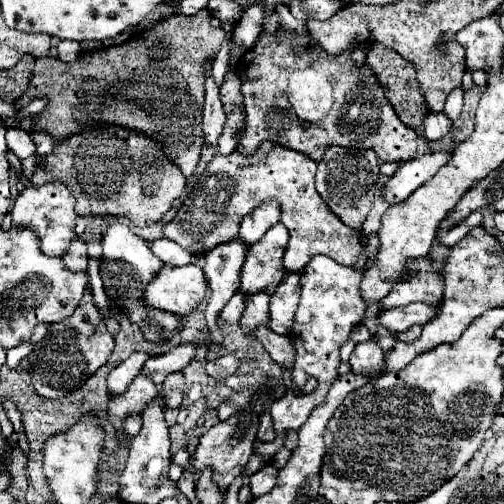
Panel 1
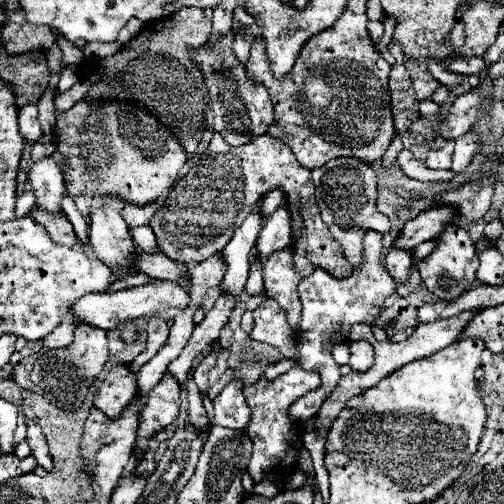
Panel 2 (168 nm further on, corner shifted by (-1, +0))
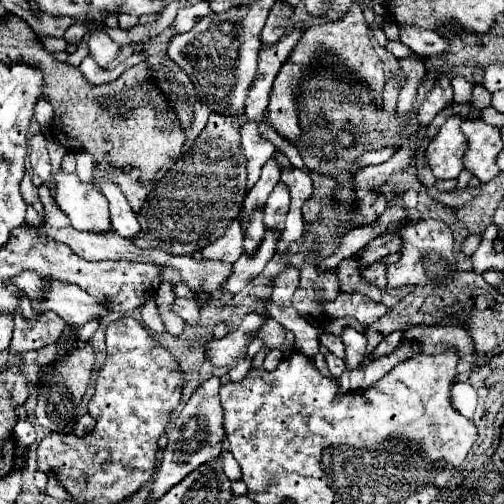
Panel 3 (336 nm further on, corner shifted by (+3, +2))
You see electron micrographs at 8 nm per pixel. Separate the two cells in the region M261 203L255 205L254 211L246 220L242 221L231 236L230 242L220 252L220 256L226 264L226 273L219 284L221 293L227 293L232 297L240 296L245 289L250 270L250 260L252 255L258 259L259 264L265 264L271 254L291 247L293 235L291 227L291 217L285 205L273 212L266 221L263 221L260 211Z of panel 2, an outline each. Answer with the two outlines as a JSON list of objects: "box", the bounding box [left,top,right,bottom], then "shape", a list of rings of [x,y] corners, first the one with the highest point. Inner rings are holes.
[{"box":[219,202,264,297],"shape":[[[259,202],[250,216],[236,228],[234,236],[231,236],[230,242],[220,252],[226,264],[226,273],[219,284],[221,293],[237,297],[245,289],[255,240],[258,239],[264,223],[260,207]]]},{"box":[253,205,292,265],"shape":[[[282,205],[264,221],[260,235],[255,240],[253,256],[263,265],[274,252],[291,247],[292,240],[291,217],[287,207]]]}]

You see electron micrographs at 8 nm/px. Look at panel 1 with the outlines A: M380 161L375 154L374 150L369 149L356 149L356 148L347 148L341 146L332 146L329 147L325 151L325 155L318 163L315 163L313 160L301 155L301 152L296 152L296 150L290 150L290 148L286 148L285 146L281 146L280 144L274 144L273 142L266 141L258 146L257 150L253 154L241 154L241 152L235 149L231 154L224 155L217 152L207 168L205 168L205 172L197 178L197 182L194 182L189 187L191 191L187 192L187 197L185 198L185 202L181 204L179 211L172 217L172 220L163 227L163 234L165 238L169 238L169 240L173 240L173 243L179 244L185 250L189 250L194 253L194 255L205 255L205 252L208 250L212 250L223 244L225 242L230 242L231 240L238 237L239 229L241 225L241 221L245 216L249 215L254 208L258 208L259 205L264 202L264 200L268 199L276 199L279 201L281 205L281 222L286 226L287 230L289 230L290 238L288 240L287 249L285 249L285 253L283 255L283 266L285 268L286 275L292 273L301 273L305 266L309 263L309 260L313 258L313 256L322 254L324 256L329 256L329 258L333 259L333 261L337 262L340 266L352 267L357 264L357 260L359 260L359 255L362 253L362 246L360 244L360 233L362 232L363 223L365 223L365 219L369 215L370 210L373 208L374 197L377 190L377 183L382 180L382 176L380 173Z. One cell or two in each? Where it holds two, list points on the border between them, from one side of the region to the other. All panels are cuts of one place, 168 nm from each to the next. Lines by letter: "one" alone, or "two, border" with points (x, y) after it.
A: two, border (317, 163), (314, 178), (316, 192), (338, 219), (359, 233)

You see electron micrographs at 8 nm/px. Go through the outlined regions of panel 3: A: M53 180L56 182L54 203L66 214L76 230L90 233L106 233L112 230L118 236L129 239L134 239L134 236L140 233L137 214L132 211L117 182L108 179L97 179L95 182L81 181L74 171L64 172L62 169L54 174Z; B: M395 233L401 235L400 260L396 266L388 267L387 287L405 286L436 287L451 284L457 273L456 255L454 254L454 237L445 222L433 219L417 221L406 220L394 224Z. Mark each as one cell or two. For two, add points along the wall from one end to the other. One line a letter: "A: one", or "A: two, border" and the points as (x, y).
A: two, border (94, 182), (108, 204), (109, 223), (112, 229)
B: one

